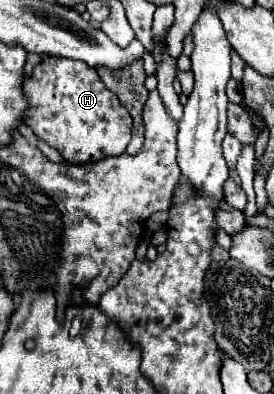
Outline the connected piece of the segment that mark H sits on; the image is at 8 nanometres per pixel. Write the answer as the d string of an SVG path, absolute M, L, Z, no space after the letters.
M43 58L43 62L35 66L31 78L23 82L23 94L29 102L23 118L25 124L35 132L39 140L53 146L69 164L87 164L107 156L119 156L131 142L131 114L115 98L115 94L105 88L99 74L95 70L87 70L83 62L71 62L69 58Z

